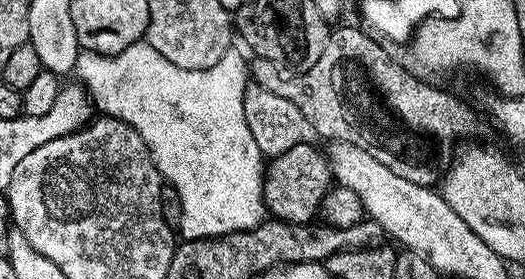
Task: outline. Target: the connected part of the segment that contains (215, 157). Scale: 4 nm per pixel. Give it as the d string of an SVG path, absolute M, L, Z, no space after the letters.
M140 40L132 47L128 47L119 53L91 53L89 51L79 52L78 62L74 64L74 73L83 89L90 94L90 100L99 114L107 117L119 117L124 123L128 123L144 139L144 143L150 148L150 154L154 160L154 165L158 172L162 174L165 184L176 187L176 195L180 195L182 204L182 224L180 233L185 240L200 241L204 237L223 237L226 233L242 233L246 229L254 229L263 221L267 220L268 210L266 200L262 198L262 179L264 176L264 158L260 147L256 147L256 139L252 139L252 131L248 129L248 119L244 117L244 95L248 84L248 57L232 47L216 63L207 69L185 69L176 67L176 63L168 63L156 47L146 44L145 40Z

